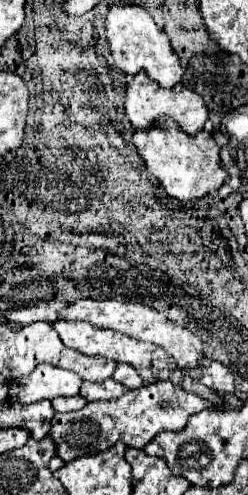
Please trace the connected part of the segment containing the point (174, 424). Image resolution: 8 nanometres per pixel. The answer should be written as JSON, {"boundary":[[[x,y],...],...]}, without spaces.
{"boundary":[[[157,381],[139,389],[131,389],[113,401],[93,401],[87,403],[81,411],[57,413],[53,417],[53,429],[49,431],[49,435],[55,439],[57,455],[63,461],[73,461],[81,455],[107,451],[117,441],[123,441],[127,447],[143,449],[161,431],[181,431],[189,415],[207,407],[211,407],[211,403],[207,403],[205,399],[187,393],[173,383]]]}

